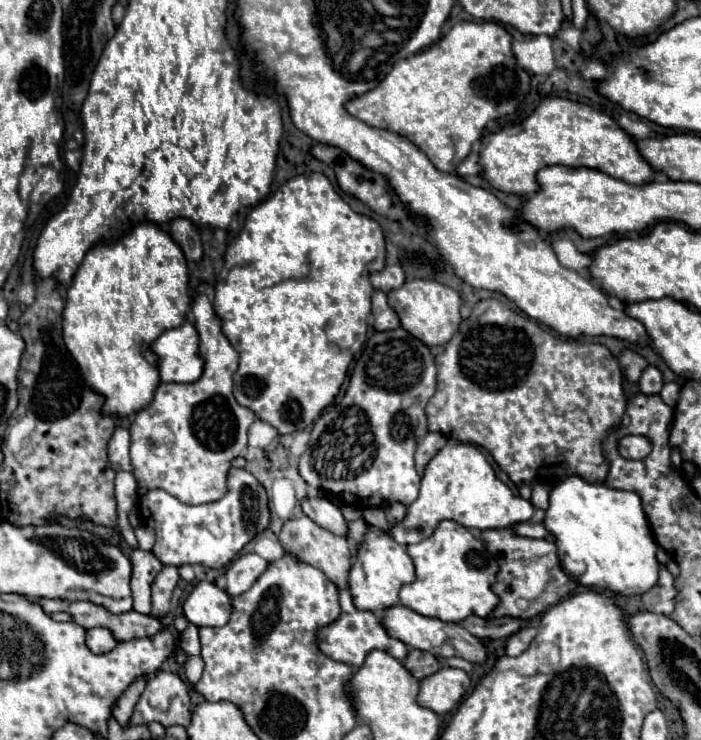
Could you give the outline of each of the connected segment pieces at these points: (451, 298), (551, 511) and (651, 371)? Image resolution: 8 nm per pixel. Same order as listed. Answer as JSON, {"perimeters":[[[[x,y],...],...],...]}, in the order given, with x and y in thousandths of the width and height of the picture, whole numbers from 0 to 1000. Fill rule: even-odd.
{"perimeters":[[[[605,377],[579,380],[571,391],[562,391],[553,396],[553,409],[571,428],[571,439],[582,450],[588,450],[588,455],[599,458],[611,469],[636,466],[642,455],[653,447],[653,439],[659,434],[656,431],[656,412],[659,412],[656,399],[648,391],[628,385],[622,380],[605,380]]],[[[816,642],[787,661],[776,712],[793,726],[796,747],[836,761],[836,774],[830,777],[836,793],[902,807],[922,801],[939,785],[939,736],[930,726],[916,677],[902,664],[842,655]]],[[[922,496],[913,509],[913,528],[919,534],[936,534],[936,531],[942,531],[944,520],[947,520],[944,504],[936,496]]]]}

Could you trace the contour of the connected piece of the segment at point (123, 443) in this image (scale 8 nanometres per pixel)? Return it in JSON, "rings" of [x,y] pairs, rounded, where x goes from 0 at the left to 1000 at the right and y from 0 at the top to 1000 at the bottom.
{"rings":[[[165,580],[154,599],[154,623],[165,636],[185,636],[185,585],[180,580]]]}

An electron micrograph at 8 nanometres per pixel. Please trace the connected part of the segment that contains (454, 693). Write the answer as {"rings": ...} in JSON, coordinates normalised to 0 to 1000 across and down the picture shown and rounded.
{"rings":[[[631,901],[616,915],[599,920],[596,950],[619,964],[631,966],[645,961],[670,928],[670,915],[665,907],[650,901]]]}

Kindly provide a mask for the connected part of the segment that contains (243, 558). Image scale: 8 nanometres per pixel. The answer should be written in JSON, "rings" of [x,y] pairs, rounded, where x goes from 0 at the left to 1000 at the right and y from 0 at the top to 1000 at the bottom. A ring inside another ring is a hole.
{"rings":[[[365,747],[342,750],[322,772],[322,782],[325,782],[322,799],[331,807],[354,799],[362,791],[362,785],[371,780],[371,774],[377,774],[379,766],[382,766],[382,758]]]}

